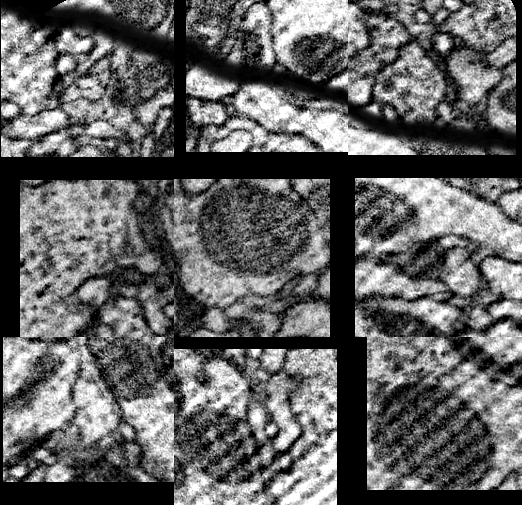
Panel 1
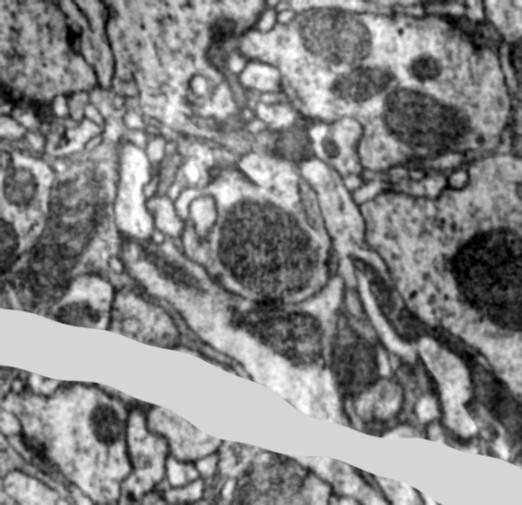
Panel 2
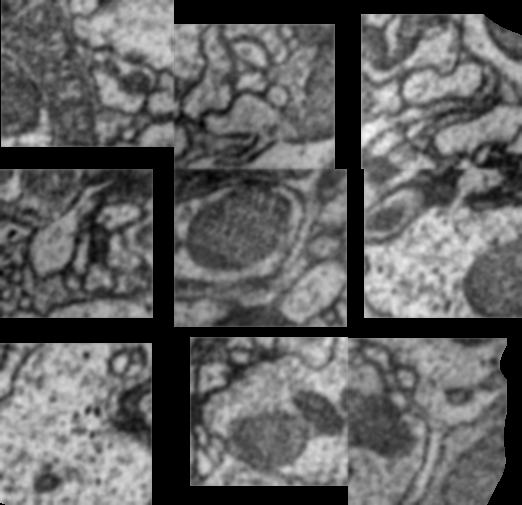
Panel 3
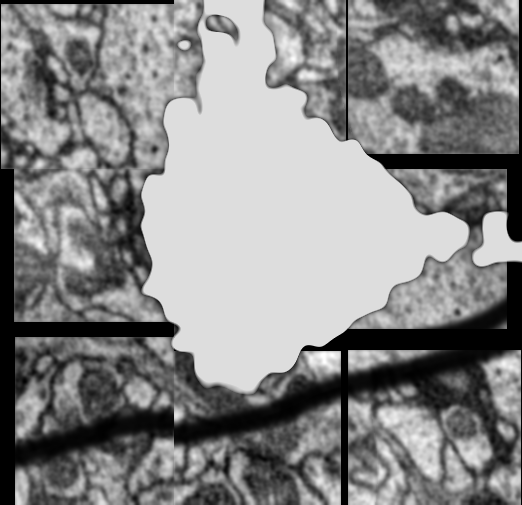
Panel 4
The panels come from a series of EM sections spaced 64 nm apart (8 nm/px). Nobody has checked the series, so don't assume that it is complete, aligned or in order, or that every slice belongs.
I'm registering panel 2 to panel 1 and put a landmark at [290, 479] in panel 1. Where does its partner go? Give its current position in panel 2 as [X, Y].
[472, 175]

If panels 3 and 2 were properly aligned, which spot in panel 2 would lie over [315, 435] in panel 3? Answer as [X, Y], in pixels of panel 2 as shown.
[378, 62]

